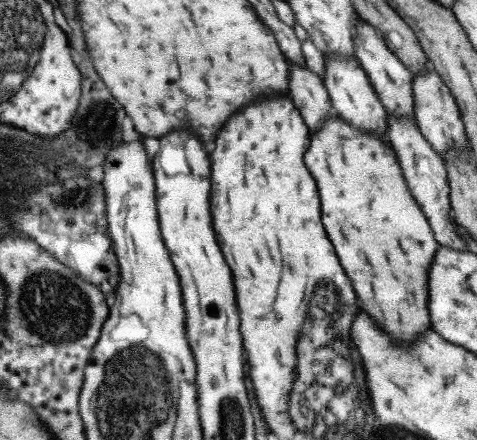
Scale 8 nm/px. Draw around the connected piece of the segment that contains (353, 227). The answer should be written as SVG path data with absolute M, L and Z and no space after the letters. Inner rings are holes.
M331 113L323 119L323 123L315 129L315 133L309 134L310 141L309 147L303 154L303 160L305 160L305 166L310 176L313 177L313 181L316 183L318 191L318 198L321 200L321 224L325 231L329 231L327 239L332 242L335 248L337 244L337 256L341 256L341 264L345 264L345 272L349 272L349 276L353 276L353 282L357 284L357 296L361 296L361 306L365 308L365 312L373 314L373 318L377 320L377 324L381 324L381 329L385 328L391 336L397 339L397 343L401 345L401 340L411 343L415 341L417 334L421 333L423 329L430 327L428 311L425 308L425 300L427 300L427 269L429 269L429 263L435 255L435 251L438 250L438 243L434 240L429 223L427 219L422 215L420 207L413 199L413 195L408 190L408 185L405 183L404 177L401 173L401 167L397 163L397 157L395 157L395 151L391 148L388 139L379 139L379 133L367 133L367 131L361 131L355 127L351 127L349 121L341 119L339 114Z

